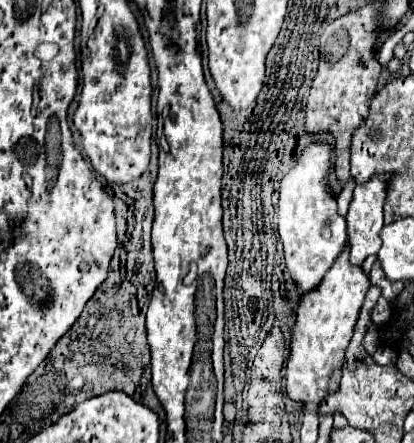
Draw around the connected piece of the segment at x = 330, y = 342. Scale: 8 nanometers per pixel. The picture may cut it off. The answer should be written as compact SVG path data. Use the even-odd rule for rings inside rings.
M345 248L319 288L303 294L291 332L291 352L285 364L285 392L293 402L321 404L327 394L339 388L343 358L369 286L369 276L349 262L349 250Z

